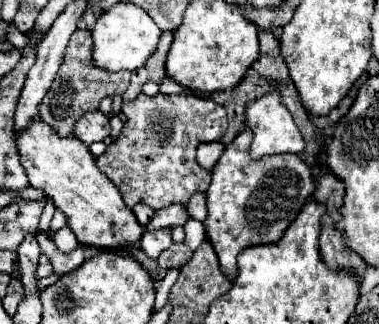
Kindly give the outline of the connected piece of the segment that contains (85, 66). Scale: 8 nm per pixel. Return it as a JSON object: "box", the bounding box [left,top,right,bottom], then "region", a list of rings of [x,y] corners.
{"box":[40,31,130,137],"region":[[[74,31],[64,55],[64,63],[56,73],[56,79],[50,87],[50,91],[46,93],[46,97],[40,103],[40,119],[46,121],[60,137],[72,135],[74,123],[78,121],[78,117],[82,117],[88,111],[98,109],[100,101],[104,97],[112,97],[118,93],[124,93],[128,89],[130,83],[130,71],[120,71],[120,73],[112,73],[112,71],[104,71],[94,67],[92,63],[92,35],[90,31]]]}

